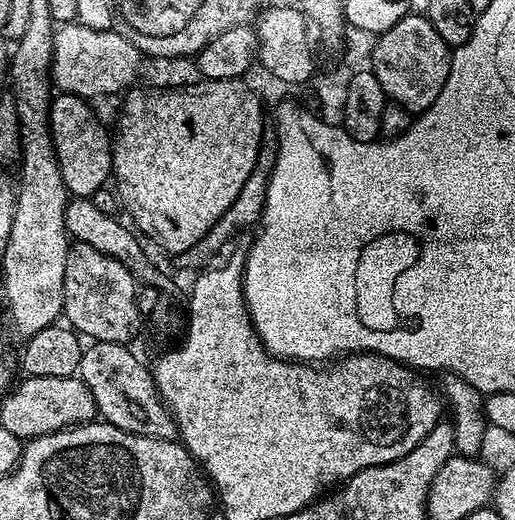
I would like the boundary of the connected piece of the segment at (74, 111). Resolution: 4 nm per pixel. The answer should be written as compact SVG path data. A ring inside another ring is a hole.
M57 93L48 110L48 124L52 132L52 143L56 149L58 168L69 195L77 199L91 199L92 195L105 189L112 174L112 143L110 130L100 120L97 111L78 95Z

